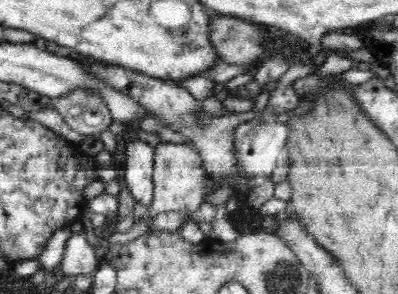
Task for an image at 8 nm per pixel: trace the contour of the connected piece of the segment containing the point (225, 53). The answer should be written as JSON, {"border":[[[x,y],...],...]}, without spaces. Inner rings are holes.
{"border":[[[215,18],[211,22],[211,45],[219,52],[219,60],[227,64],[249,64],[266,49],[263,32],[249,22],[237,18]]]}

